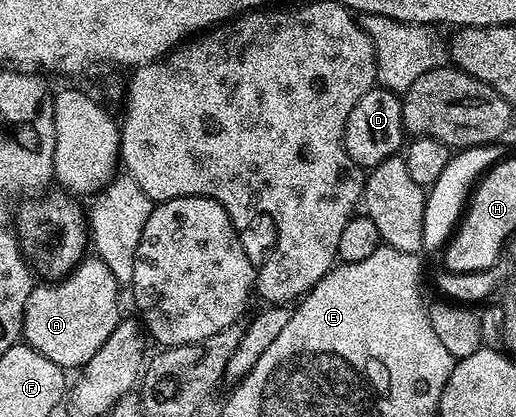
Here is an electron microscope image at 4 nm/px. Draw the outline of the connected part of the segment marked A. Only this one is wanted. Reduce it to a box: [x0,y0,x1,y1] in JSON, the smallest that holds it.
[22,259,120,370]

